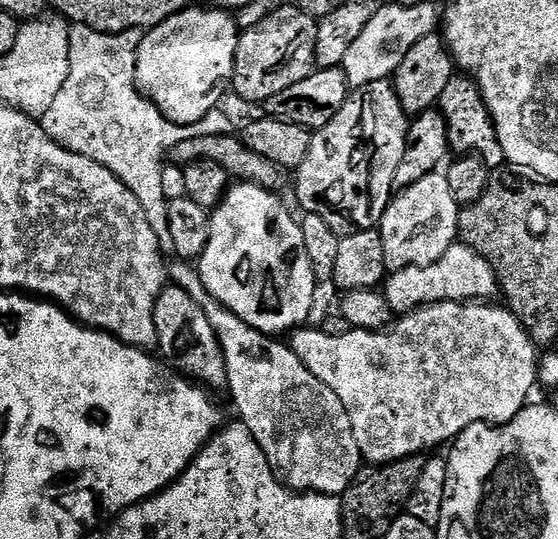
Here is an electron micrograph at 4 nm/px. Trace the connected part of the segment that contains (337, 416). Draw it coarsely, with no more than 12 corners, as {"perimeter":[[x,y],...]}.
{"perimeter":[[200,301],[240,423],[284,483],[341,496],[363,465],[339,394],[288,343]]}

